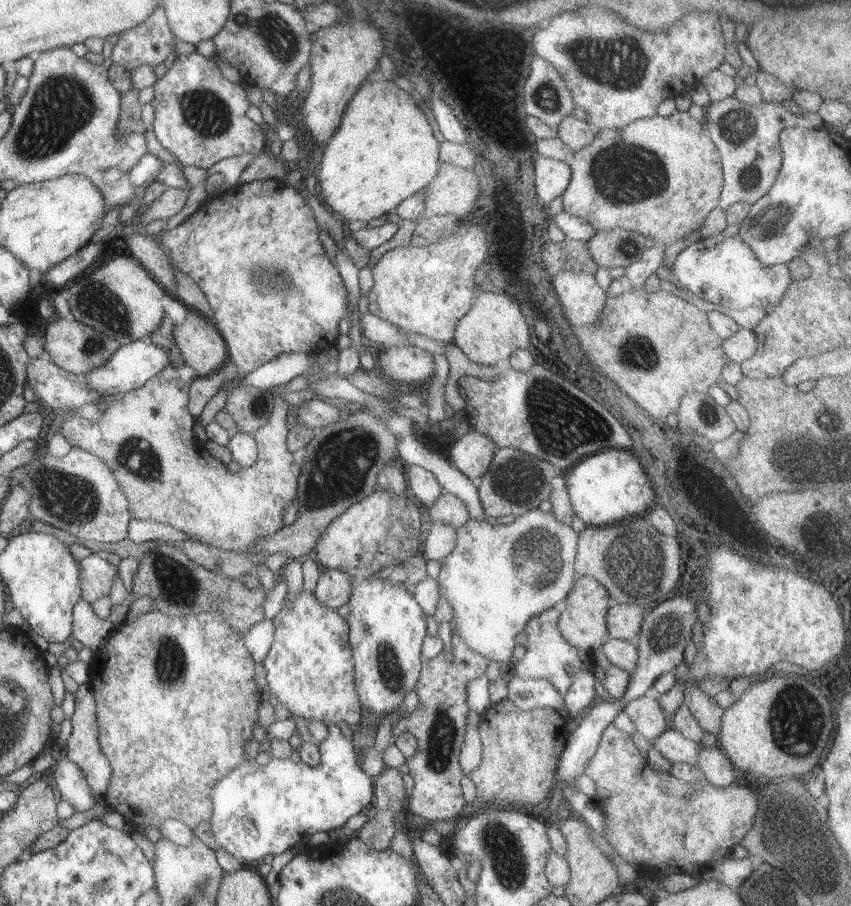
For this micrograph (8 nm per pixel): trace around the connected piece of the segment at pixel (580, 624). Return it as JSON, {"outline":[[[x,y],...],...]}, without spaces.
{"outline":[[[578,576],[576,584],[567,596],[567,606],[561,612],[559,618],[559,629],[568,644],[577,648],[584,654],[593,654],[602,649],[605,642],[610,639],[607,631],[609,592],[593,576]]]}

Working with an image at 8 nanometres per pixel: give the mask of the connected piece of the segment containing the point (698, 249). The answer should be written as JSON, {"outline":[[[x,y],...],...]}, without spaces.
{"outline":[[[721,234],[707,239],[697,237],[691,245],[680,250],[673,268],[671,270],[680,282],[680,290],[688,290],[702,300],[734,310],[749,306],[765,311],[772,306],[776,308],[793,281],[786,263],[765,265],[739,235],[725,237]]]}

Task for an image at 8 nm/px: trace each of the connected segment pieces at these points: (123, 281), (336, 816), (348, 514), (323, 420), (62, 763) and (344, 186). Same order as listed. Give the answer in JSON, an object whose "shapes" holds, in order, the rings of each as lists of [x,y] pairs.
{"shapes":[[[[131,254],[116,255],[110,262],[94,266],[70,284],[67,289],[70,292],[68,302],[75,320],[105,334],[112,340],[116,340],[121,346],[134,341],[147,340],[153,332],[160,328],[166,316],[164,304],[166,304],[169,295]]],[[[328,725],[328,734],[326,740],[323,740],[317,749],[319,753],[319,764],[313,766],[303,761],[299,764],[294,764],[290,759],[277,759],[270,757],[266,766],[260,766],[258,760],[248,759],[244,761],[240,766],[237,766],[232,772],[229,772],[222,780],[219,780],[212,791],[213,813],[211,816],[210,824],[213,832],[214,842],[218,847],[222,847],[228,851],[232,856],[235,856],[239,863],[242,865],[253,866],[254,864],[261,862],[261,858],[266,854],[279,855],[282,854],[288,848],[292,848],[295,845],[299,845],[302,842],[306,842],[314,833],[329,833],[331,830],[343,826],[343,824],[357,813],[364,813],[370,807],[372,802],[373,782],[371,777],[366,775],[359,767],[359,760],[356,758],[357,750],[354,749],[352,740],[349,740],[340,732],[340,729],[336,725]]],[[[377,488],[327,526],[317,540],[313,556],[323,570],[336,569],[355,580],[369,579],[387,566],[401,566],[406,559],[420,552],[420,526],[422,514],[410,500],[410,495],[399,497]]],[[[314,396],[300,404],[297,418],[297,423],[319,430],[340,419],[340,408],[332,406],[325,399]]],[[[58,752],[50,773],[56,788],[59,788],[60,796],[71,804],[75,812],[86,812],[99,801],[82,769],[64,753]]],[[[376,75],[360,85],[344,109],[339,129],[325,146],[316,171],[317,194],[322,194],[327,207],[347,223],[352,220],[370,222],[373,218],[389,215],[401,202],[422,192],[438,176],[442,163],[439,159],[441,147],[412,95],[400,89],[394,81]]]]}

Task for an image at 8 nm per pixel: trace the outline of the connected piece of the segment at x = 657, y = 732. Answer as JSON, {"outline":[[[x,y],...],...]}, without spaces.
{"outline":[[[644,695],[631,700],[623,710],[634,722],[637,731],[648,740],[656,739],[668,730],[664,709],[658,699]]]}

